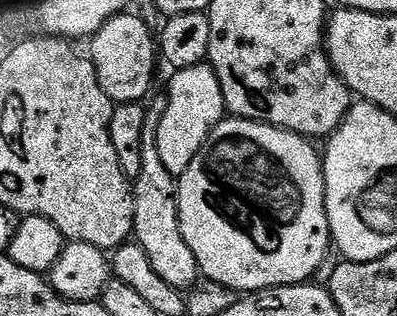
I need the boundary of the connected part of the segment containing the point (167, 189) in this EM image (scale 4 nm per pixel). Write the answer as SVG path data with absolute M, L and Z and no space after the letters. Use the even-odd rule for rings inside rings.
M165 94L151 98L151 105L146 109L146 124L143 126L142 137L142 166L133 182L135 197L135 217L133 238L139 246L146 250L150 258L150 265L158 272L158 277L166 281L171 287L185 290L197 282L199 267L194 253L191 252L185 238L182 237L180 214L177 211L176 177L169 173L166 165L159 156L157 145L158 127L161 125L162 115L166 111L168 98Z

